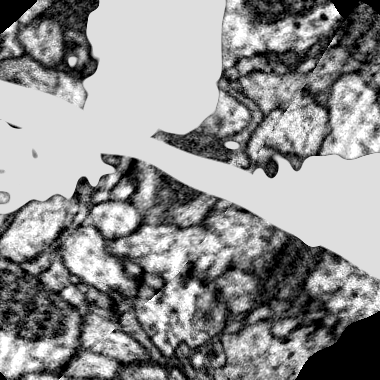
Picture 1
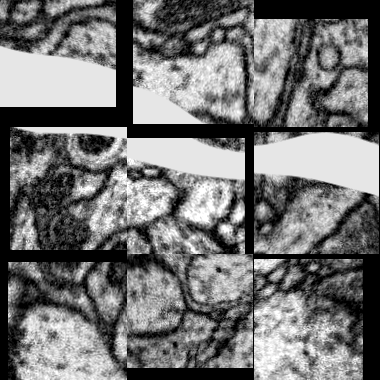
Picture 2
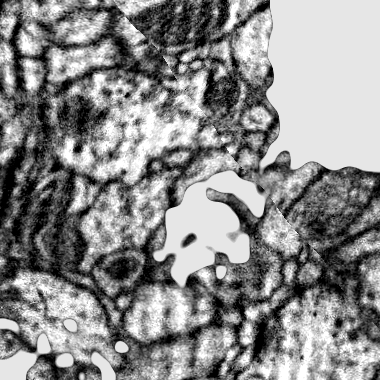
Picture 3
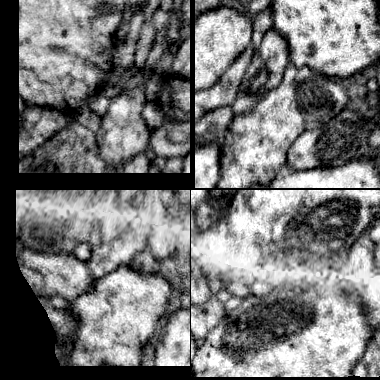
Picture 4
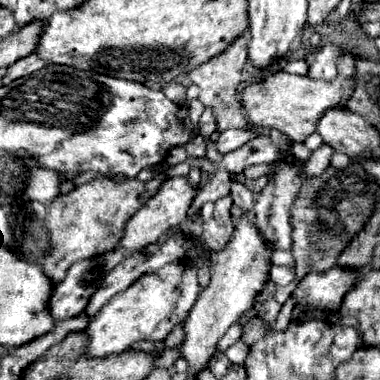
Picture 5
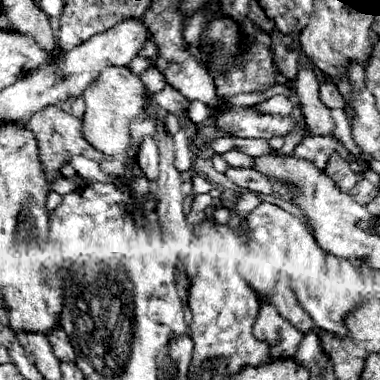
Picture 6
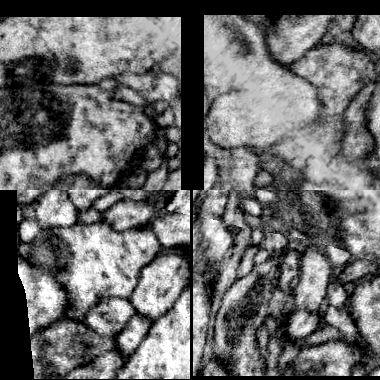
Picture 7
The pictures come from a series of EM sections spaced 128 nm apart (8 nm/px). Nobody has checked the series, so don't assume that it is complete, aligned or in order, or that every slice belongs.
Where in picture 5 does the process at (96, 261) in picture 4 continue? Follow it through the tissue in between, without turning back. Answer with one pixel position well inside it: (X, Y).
(259, 151)

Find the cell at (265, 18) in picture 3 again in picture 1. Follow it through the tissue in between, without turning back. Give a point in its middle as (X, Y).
(38, 223)

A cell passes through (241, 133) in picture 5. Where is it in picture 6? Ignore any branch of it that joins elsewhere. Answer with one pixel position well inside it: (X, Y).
(149, 161)

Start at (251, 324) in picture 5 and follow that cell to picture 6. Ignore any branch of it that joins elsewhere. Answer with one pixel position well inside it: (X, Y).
(337, 167)

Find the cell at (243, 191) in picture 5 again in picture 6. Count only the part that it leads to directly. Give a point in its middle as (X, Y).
(257, 147)

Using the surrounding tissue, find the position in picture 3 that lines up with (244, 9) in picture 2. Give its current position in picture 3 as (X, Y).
(221, 38)

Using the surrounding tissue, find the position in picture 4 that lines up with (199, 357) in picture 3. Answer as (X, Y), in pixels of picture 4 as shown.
(183, 14)

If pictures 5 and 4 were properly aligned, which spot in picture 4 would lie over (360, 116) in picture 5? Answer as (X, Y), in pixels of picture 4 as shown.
(75, 307)

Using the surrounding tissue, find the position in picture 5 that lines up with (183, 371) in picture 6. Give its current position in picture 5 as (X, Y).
(11, 196)

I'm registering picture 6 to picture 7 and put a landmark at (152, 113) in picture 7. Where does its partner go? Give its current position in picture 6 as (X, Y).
(83, 190)

